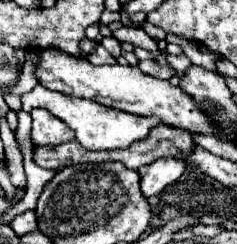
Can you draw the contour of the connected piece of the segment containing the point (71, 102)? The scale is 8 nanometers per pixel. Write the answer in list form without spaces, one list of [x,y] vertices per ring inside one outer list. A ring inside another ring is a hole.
[[[36,85],[32,91],[20,95],[22,99],[22,111],[30,113],[36,107],[46,109],[48,113],[52,113],[56,119],[64,121],[76,135],[76,139],[80,141],[80,145],[88,151],[110,151],[110,149],[124,149],[130,143],[144,139],[152,127],[160,125],[160,121],[156,119],[146,119],[146,117],[136,117],[130,113],[120,113],[118,109],[108,109],[96,101],[90,99],[80,99],[80,97],[72,97],[72,95],[64,95],[64,93],[56,93],[50,89],[44,89],[42,85]]]

